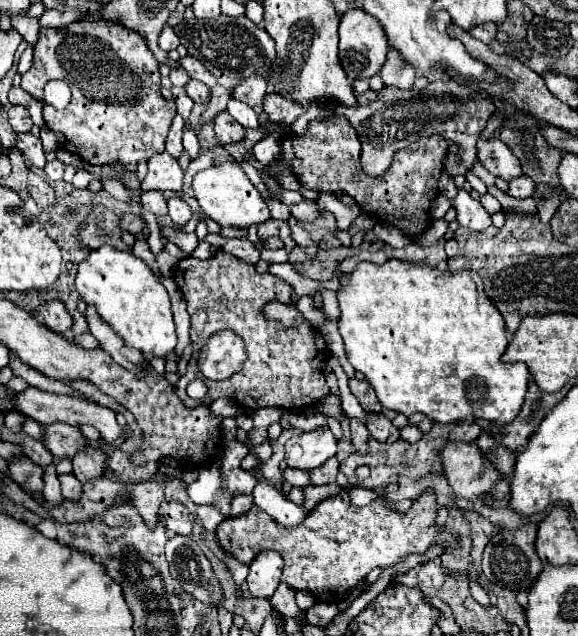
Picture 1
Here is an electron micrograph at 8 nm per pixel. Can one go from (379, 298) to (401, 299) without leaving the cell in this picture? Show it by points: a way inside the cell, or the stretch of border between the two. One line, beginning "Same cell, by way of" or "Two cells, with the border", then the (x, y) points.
Same cell, by way of (390, 295)

